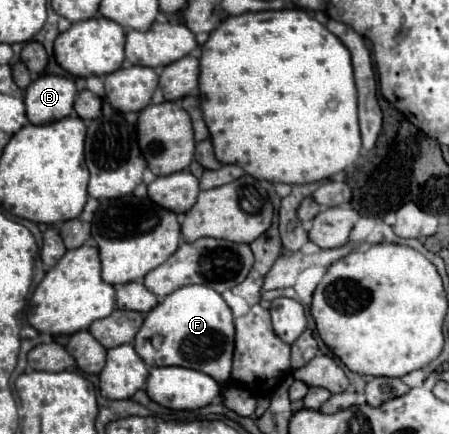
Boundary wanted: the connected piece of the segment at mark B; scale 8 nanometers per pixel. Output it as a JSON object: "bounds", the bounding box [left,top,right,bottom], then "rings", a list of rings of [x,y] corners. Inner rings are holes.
{"bounds":[24,75,76,125],"rings":[[[42,75],[30,83],[24,95],[28,121],[34,125],[52,123],[72,113],[76,85],[68,77]]]}

